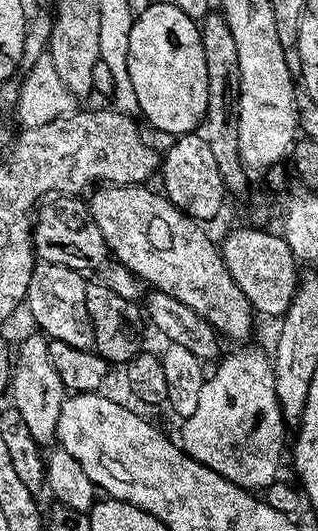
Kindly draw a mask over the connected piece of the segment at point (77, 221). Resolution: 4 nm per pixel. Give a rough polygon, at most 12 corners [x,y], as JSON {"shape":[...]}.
{"shape":[[42,203],[38,261],[88,273],[110,255],[88,207]]}

